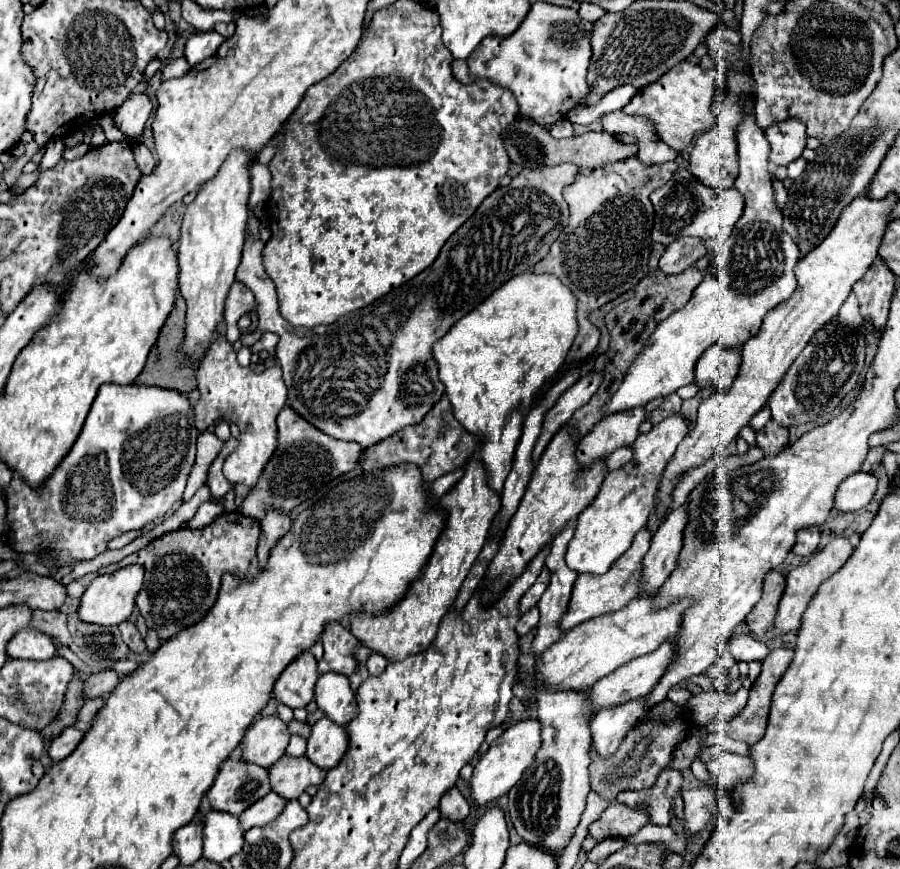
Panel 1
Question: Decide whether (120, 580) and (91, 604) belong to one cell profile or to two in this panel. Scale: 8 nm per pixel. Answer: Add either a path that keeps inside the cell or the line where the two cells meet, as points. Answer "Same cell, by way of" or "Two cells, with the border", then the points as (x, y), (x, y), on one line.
Same cell, by way of (110, 599)

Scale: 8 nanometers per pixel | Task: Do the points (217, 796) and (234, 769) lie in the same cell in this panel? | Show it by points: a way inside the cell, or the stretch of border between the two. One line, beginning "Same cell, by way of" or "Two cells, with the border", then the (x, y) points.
Same cell, by way of (221, 780)

